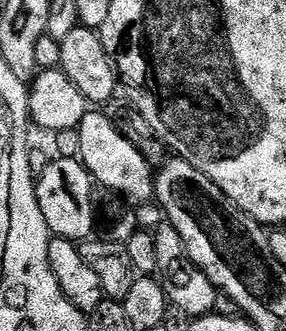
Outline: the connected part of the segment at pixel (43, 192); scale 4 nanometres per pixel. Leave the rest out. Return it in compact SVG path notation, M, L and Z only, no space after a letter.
M49 159L46 170L42 170L42 174L35 177L35 182L38 206L53 237L83 242L93 235L98 224L98 215L96 216L95 210L92 209L94 181L79 159Z

